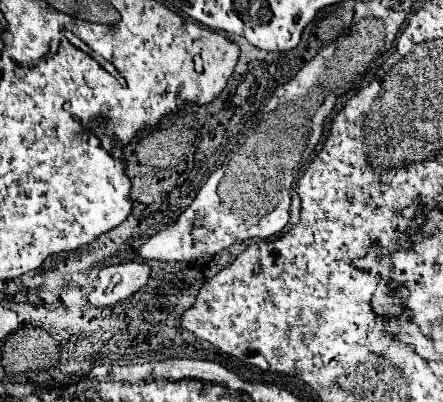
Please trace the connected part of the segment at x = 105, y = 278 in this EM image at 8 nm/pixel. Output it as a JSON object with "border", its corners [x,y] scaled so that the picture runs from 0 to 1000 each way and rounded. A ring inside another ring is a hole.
{"border":[[[289,649],[235,664],[221,684],[221,704],[199,729],[199,749],[212,764],[248,764],[280,749],[339,694],[339,659],[330,649]]]}

